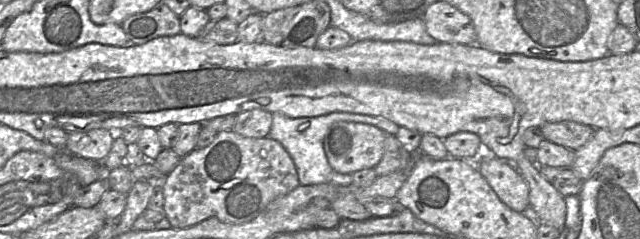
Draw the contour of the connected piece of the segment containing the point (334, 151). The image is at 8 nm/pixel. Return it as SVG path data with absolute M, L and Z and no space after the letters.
M339 121L327 131L323 145L329 164L342 174L353 174L356 171L374 168L384 154L386 133L380 128L360 122Z

